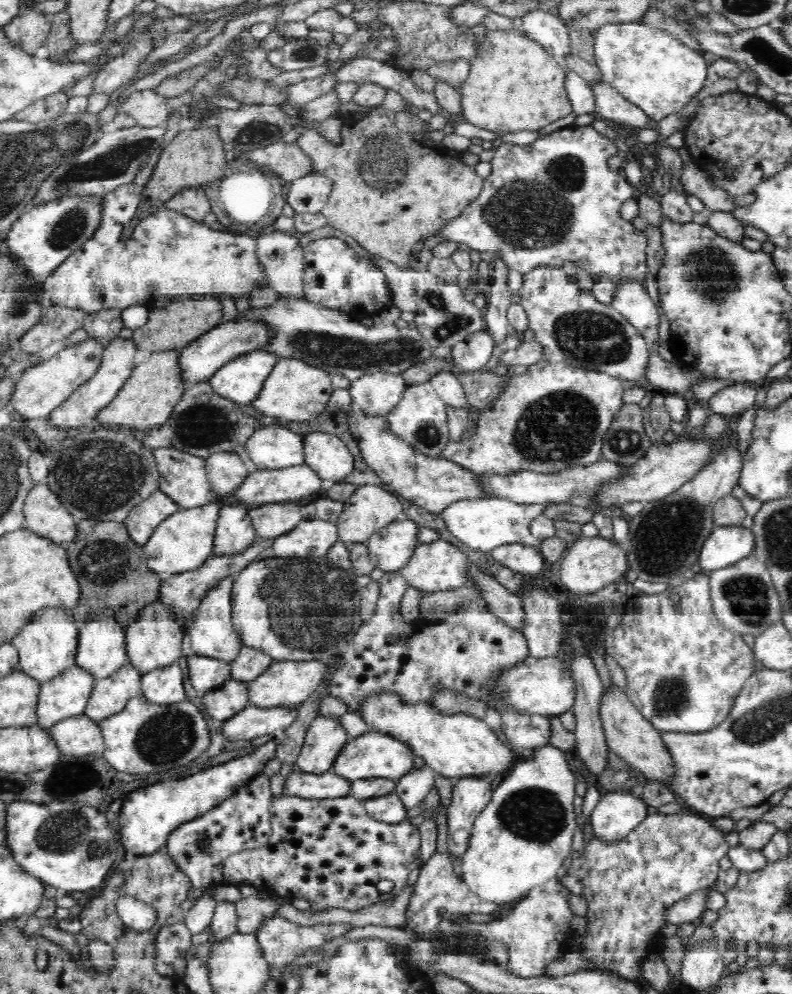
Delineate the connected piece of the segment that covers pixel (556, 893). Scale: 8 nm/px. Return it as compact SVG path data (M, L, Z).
M560 877L550 878L540 886L534 886L520 898L511 912L497 921L491 923L453 923L448 918L442 918L436 927L437 931L454 936L456 933L481 934L491 942L503 942L507 946L509 962L506 970L517 977L530 978L542 976L547 970L547 965L552 960L565 956L574 934L570 920L574 912L570 909L571 892L562 885Z

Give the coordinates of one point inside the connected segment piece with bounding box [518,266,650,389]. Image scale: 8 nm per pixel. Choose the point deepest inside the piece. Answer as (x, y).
(572, 326)

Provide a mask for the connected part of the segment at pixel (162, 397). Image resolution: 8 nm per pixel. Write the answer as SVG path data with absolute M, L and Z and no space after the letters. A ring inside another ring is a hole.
M174 350L152 353L148 362L135 366L130 380L124 384L112 402L105 406L96 417L98 422L121 425L124 429L148 430L150 426L164 424L174 407L183 397L184 377L180 365L181 355Z

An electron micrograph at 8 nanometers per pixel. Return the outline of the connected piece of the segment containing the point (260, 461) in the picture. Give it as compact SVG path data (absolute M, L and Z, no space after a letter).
M266 426L253 431L245 450L258 470L280 469L305 463L302 435L282 426Z

